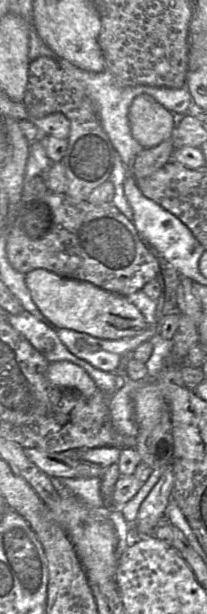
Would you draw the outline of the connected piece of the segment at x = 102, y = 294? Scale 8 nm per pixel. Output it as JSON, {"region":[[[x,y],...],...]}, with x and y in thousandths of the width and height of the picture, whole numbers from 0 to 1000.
{"region":[[[193,436],[126,445],[121,461],[188,507],[280,534],[565,554],[676,544],[710,533],[686,511],[609,482],[502,472],[435,459],[309,453]]]}

